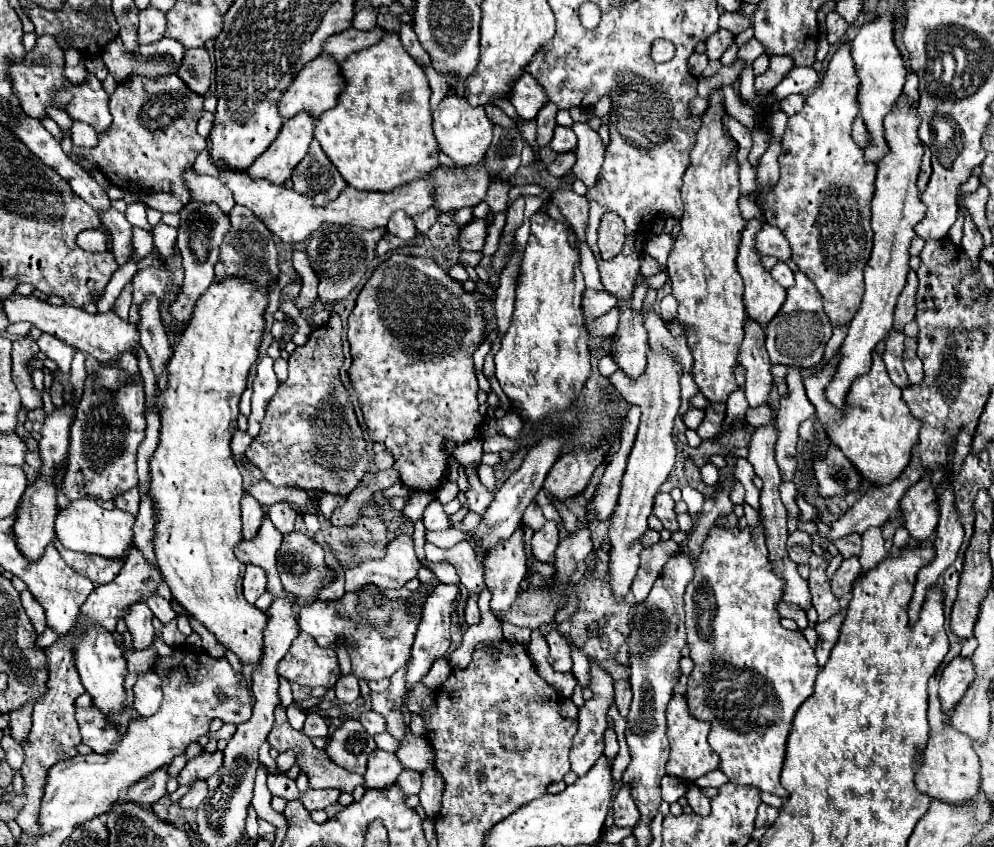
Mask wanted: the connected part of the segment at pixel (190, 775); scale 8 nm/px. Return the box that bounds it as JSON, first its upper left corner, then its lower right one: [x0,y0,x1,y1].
[178,750,224,784]

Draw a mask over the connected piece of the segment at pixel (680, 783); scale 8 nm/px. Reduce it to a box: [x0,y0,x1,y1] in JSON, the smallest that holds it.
[662,776,688,802]

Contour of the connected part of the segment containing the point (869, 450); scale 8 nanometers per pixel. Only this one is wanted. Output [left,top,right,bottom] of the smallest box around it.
[804,354,922,484]

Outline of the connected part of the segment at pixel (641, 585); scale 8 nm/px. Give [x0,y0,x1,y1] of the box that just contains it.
[632,540,678,604]

